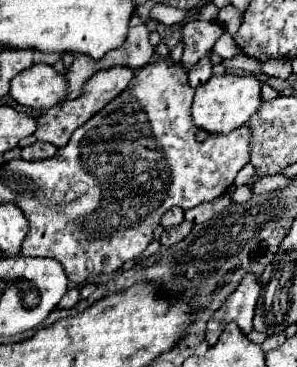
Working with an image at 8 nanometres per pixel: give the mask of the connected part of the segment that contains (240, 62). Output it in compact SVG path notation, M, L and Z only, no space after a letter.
M244 53L222 61L222 65L232 73L232 71L240 71L240 73L260 73L260 61L254 57L248 57Z

